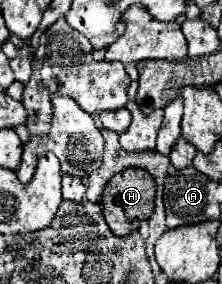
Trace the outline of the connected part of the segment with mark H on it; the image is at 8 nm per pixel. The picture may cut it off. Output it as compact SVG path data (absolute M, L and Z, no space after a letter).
M128 168L108 182L100 204L104 220L132 220L148 218L148 210L154 210L156 182L148 172L140 168Z

